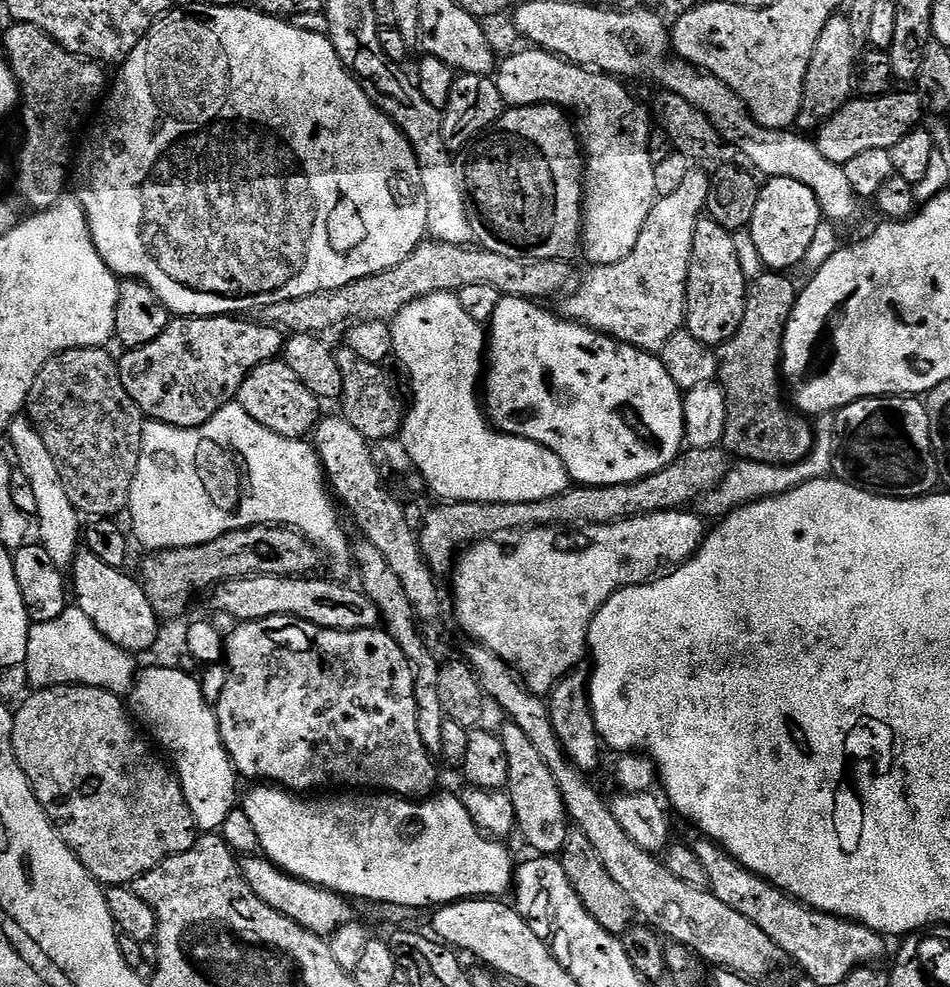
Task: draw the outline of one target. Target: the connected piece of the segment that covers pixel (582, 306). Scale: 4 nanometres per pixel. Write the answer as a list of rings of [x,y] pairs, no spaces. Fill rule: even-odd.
[[[689,170],[686,178],[678,186],[678,190],[674,190],[674,194],[661,196],[653,203],[650,214],[642,226],[642,234],[638,234],[638,246],[630,250],[630,255],[622,258],[622,262],[601,264],[588,270],[592,272],[585,274],[584,281],[580,285],[577,283],[559,301],[561,302],[560,308],[558,307],[559,315],[563,319],[585,324],[596,332],[613,336],[623,344],[629,344],[643,352],[659,354],[669,338],[685,327],[684,298],[688,285],[688,267],[692,261],[694,226],[698,226],[702,213],[708,207],[709,194],[709,173]]]

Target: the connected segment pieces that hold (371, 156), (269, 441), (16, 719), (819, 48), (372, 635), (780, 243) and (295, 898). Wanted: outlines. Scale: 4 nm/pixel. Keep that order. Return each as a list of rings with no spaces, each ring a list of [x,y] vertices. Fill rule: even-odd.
[[[192,4],[189,8],[173,7],[171,11],[157,20],[156,25],[145,34],[128,56],[128,59],[123,62],[122,70],[124,73],[120,76],[121,85],[116,83],[111,85],[110,91],[99,105],[98,115],[95,117],[95,120],[97,119],[96,125],[92,129],[90,129],[91,127],[87,129],[87,132],[89,131],[88,141],[84,144],[84,153],[81,156],[79,153],[74,164],[74,180],[75,183],[76,180],[80,183],[80,189],[74,192],[74,196],[84,208],[94,246],[100,257],[106,262],[108,269],[115,272],[117,277],[141,280],[143,284],[150,286],[150,290],[154,290],[154,294],[158,294],[158,298],[167,306],[169,313],[175,314],[177,317],[248,314],[251,313],[248,312],[251,308],[259,310],[274,302],[286,302],[286,298],[306,298],[310,294],[329,292],[335,288],[346,286],[358,278],[373,276],[382,270],[398,266],[398,262],[402,262],[412,253],[416,245],[425,239],[426,198],[422,194],[418,162],[410,142],[401,134],[393,120],[381,112],[376,103],[365,94],[360,81],[352,75],[349,69],[344,67],[344,63],[338,58],[338,54],[327,35],[323,31],[311,32],[308,28],[295,28],[292,24],[295,23],[279,16],[268,16],[252,6],[249,8],[227,8],[224,4]]]
[[[237,402],[227,404],[214,418],[197,428],[175,428],[169,424],[145,423],[142,454],[134,482],[130,486],[130,502],[126,509],[132,515],[130,532],[149,553],[167,548],[185,548],[210,542],[239,528],[255,524],[274,524],[295,528],[336,568],[353,563],[350,537],[340,525],[337,501],[326,483],[319,454],[307,439],[280,437],[266,426],[250,418]]]
[[[59,684],[53,688],[37,688],[26,698],[26,702],[15,709],[12,721],[14,722],[14,734],[12,735],[12,745],[18,766],[26,774],[42,810],[50,819],[52,825],[56,827],[56,832],[64,839],[66,846],[82,862],[82,866],[90,873],[97,882],[104,886],[128,886],[139,876],[154,870],[166,858],[182,854],[196,845],[198,839],[198,827],[194,814],[191,813],[190,806],[187,805],[183,796],[183,787],[177,780],[175,771],[167,763],[163,764],[154,753],[148,749],[149,741],[136,733],[137,725],[126,707],[125,701],[113,692],[108,692],[104,688],[95,688],[85,684]]]
[[[834,15],[830,22],[826,22],[826,26],[822,26],[822,34],[818,34],[818,42],[814,46],[814,54],[806,70],[802,106],[795,127],[804,134],[819,129],[820,125],[827,122],[853,95],[857,76],[858,50],[854,46],[853,36],[850,35],[850,22],[847,15]]]
[[[271,616],[270,618],[262,618],[261,620],[245,620],[237,623],[236,629],[226,637],[223,655],[228,662],[228,677],[224,680],[224,689],[220,692],[220,701],[215,701],[214,709],[217,718],[217,724],[220,727],[221,740],[224,743],[226,752],[229,755],[230,762],[233,764],[237,777],[241,781],[256,780],[252,782],[263,782],[268,786],[279,786],[293,794],[308,794],[311,788],[324,788],[327,784],[345,784],[348,790],[379,790],[384,794],[391,794],[401,798],[424,798],[433,791],[432,788],[436,784],[436,768],[434,758],[427,752],[422,744],[422,739],[418,736],[418,714],[416,713],[415,696],[414,696],[414,674],[411,672],[410,664],[406,660],[406,656],[402,654],[402,650],[395,644],[394,638],[388,636],[387,632],[379,627],[367,628],[366,630],[354,630],[353,632],[339,632],[338,630],[330,630],[322,626],[314,626],[305,620],[299,620],[293,616]]]
[[[773,176],[765,179],[750,225],[754,246],[758,246],[758,254],[765,269],[784,274],[789,271],[787,268],[802,263],[816,240],[820,220],[822,221],[822,213],[818,198],[814,198],[814,192],[808,186],[802,186],[802,182],[794,182],[794,178]]]
[[[245,855],[239,861],[239,866],[254,894],[258,894],[266,906],[286,914],[286,918],[298,922],[298,926],[310,930],[315,936],[331,937],[332,933],[353,919],[353,905],[345,897],[328,888],[319,888],[316,884],[307,884],[304,880],[294,878],[276,864],[271,864],[263,855]]]

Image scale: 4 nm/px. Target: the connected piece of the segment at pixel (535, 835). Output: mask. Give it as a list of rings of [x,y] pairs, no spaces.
[[[505,723],[498,735],[506,746],[506,762],[510,766],[507,793],[514,806],[518,836],[525,840],[532,852],[541,857],[555,857],[564,849],[570,831],[568,807],[562,802],[562,794],[558,790],[558,782],[554,782],[554,774],[550,774],[550,766],[542,762],[538,750],[530,743],[530,738],[522,734],[517,724]]]

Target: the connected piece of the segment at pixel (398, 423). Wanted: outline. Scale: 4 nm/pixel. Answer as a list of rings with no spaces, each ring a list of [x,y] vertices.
[[[347,346],[337,347],[335,356],[342,374],[342,390],[338,406],[344,419],[369,442],[395,437],[404,423],[405,413],[402,408],[400,412],[400,404],[396,401],[387,378],[384,377],[385,369],[374,362],[366,362],[366,358],[358,358],[358,354],[354,354],[354,350],[350,350]]]

